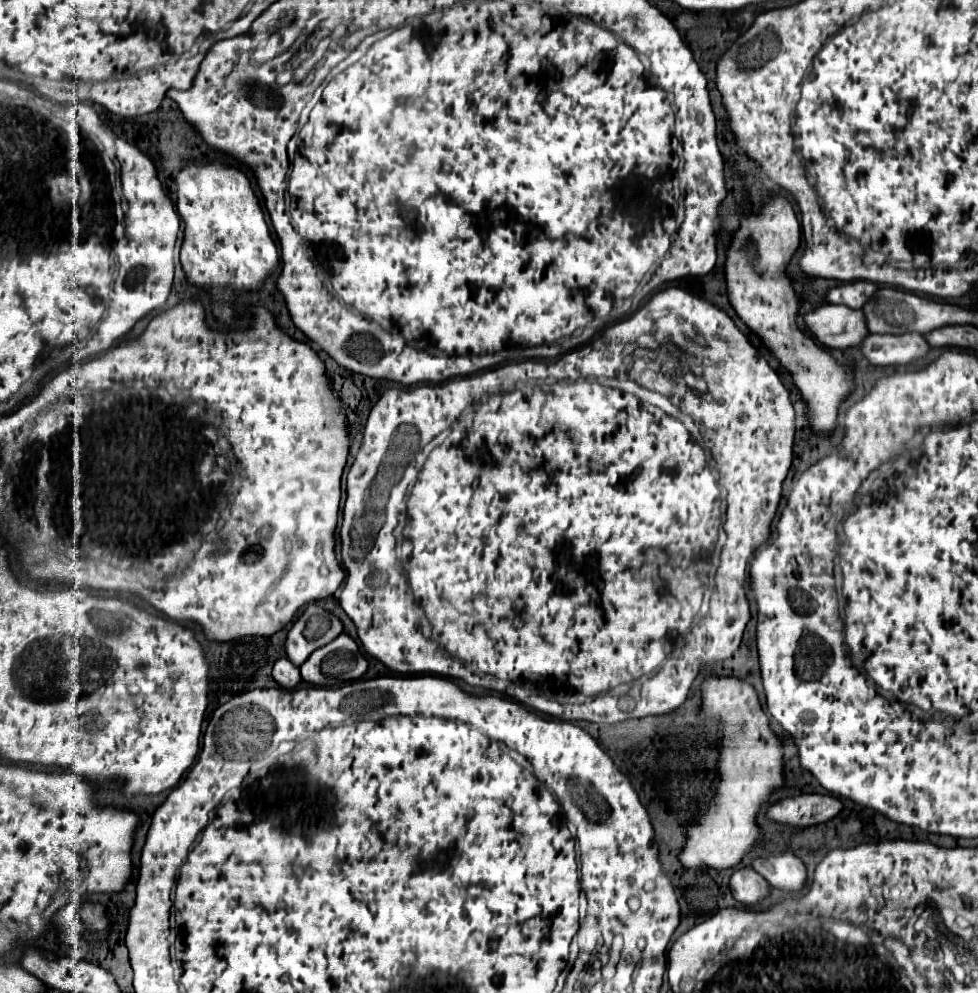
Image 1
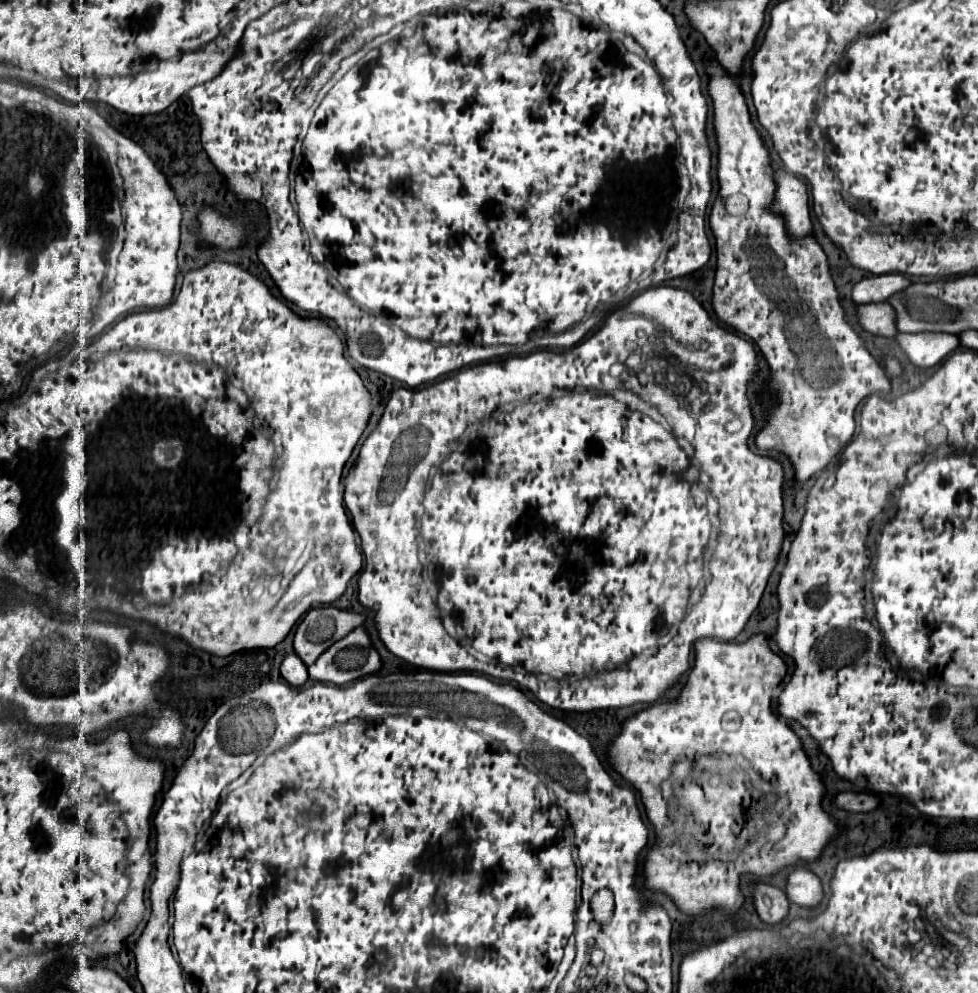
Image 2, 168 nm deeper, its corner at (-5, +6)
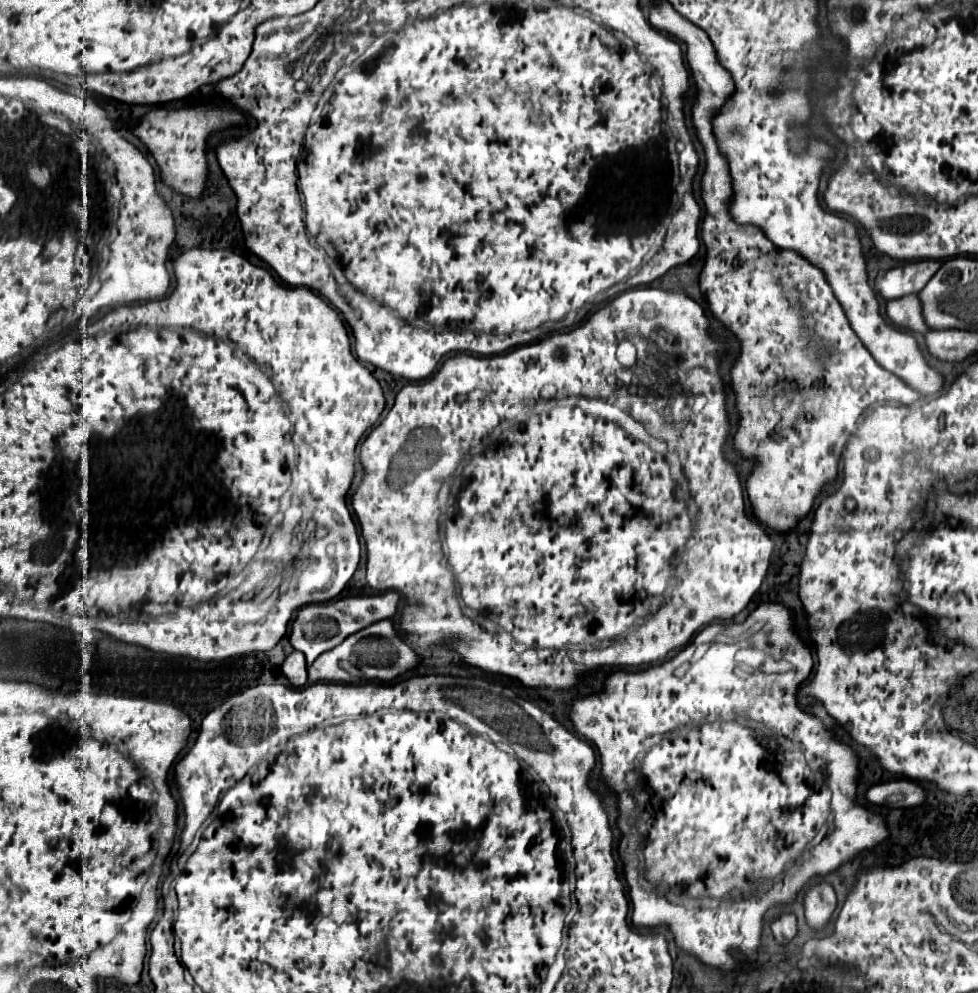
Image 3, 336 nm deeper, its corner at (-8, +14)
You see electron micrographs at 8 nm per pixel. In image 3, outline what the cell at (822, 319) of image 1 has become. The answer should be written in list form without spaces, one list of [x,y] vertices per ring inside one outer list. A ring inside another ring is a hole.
[[[916,294],[890,300],[886,306],[886,314],[898,326],[904,326],[904,328],[910,328],[910,330],[922,332],[922,334],[930,332],[930,326],[926,324],[926,320],[922,316],[922,300],[918,300]]]

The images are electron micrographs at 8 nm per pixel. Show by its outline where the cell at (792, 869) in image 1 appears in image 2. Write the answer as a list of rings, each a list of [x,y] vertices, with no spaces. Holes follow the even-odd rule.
[[[797,866],[789,876],[787,876],[787,886],[785,886],[787,898],[799,906],[817,906],[823,898],[823,888],[821,880],[807,868]]]

